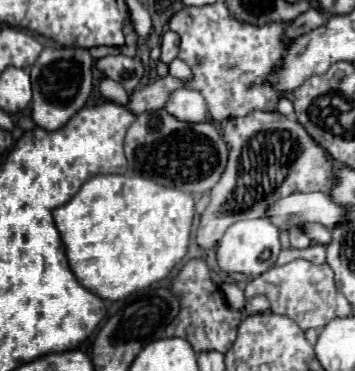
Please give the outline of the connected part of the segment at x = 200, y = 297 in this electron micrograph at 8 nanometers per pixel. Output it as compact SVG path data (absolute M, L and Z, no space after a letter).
M202 258L188 260L182 266L182 270L178 272L178 276L174 278L172 292L180 298L182 308L180 308L180 314L176 316L176 320L166 328L166 336L182 338L182 332L186 332L184 336L196 354L200 354L204 350L218 350L224 354L232 346L232 342L236 340L236 328L242 320L242 314L232 310L226 304L224 294L210 280L210 270L208 270L206 262Z

